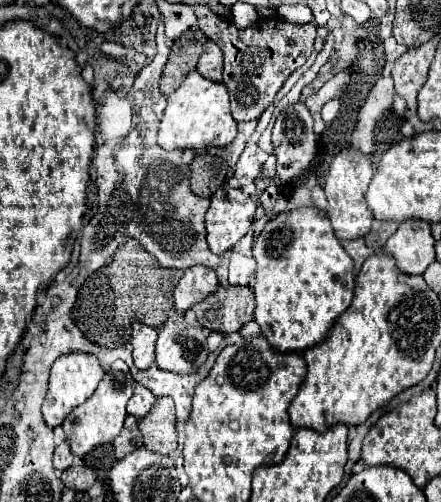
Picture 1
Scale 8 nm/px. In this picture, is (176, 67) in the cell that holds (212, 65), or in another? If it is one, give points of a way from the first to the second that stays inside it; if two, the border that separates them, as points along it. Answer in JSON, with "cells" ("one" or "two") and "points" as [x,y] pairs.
{"cells":"two","points":[[196,70],[200,55],[203,53],[204,45],[207,39]]}

